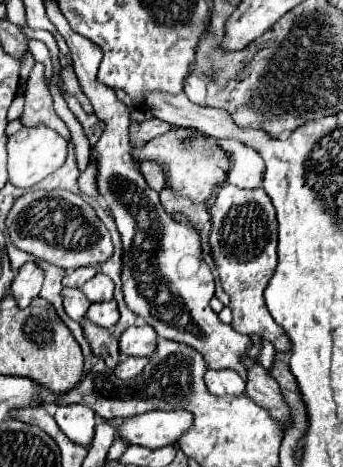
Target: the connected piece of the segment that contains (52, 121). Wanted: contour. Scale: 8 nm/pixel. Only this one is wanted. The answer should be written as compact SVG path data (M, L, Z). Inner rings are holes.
M35 62L31 76L27 80L27 88L25 88L25 110L23 110L23 124L39 124L43 122L45 126L53 126L53 130L57 130L59 134L63 134L67 140L71 138L69 128L65 126L65 122L55 114L53 110L53 100L51 100L51 92L47 88L45 82L45 66L41 62Z

